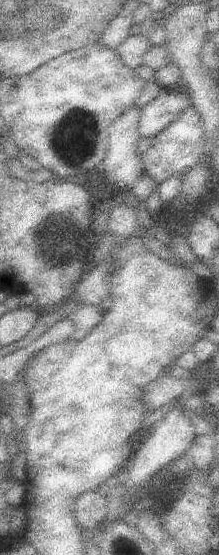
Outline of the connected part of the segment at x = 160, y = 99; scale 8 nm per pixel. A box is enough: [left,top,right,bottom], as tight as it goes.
[138,87,190,138]

